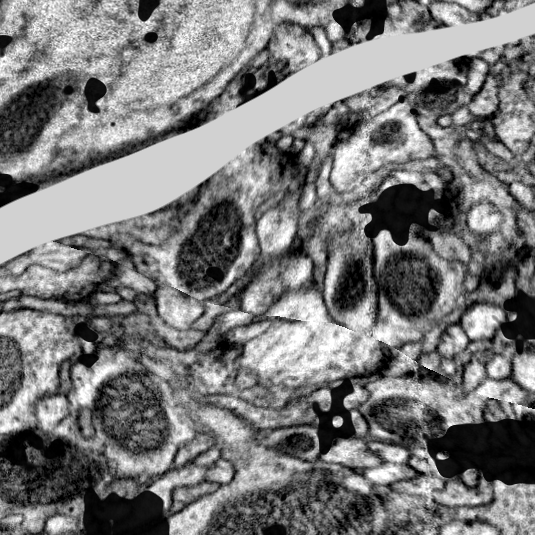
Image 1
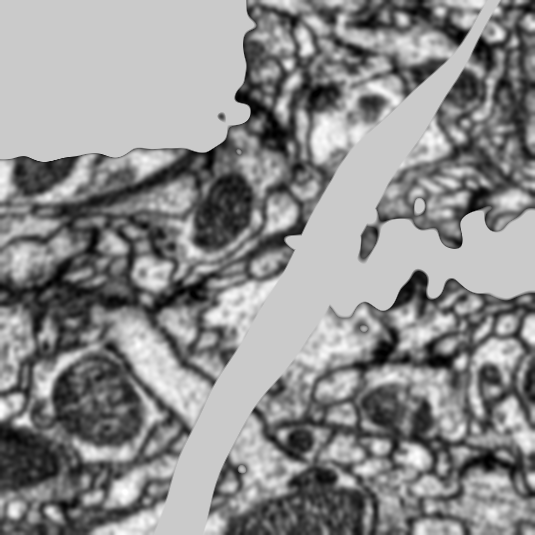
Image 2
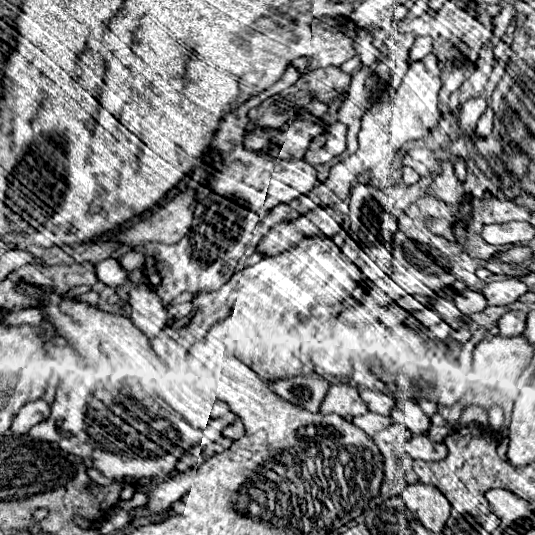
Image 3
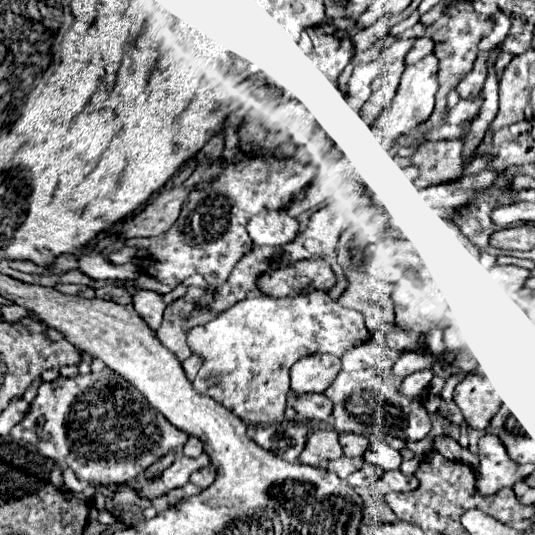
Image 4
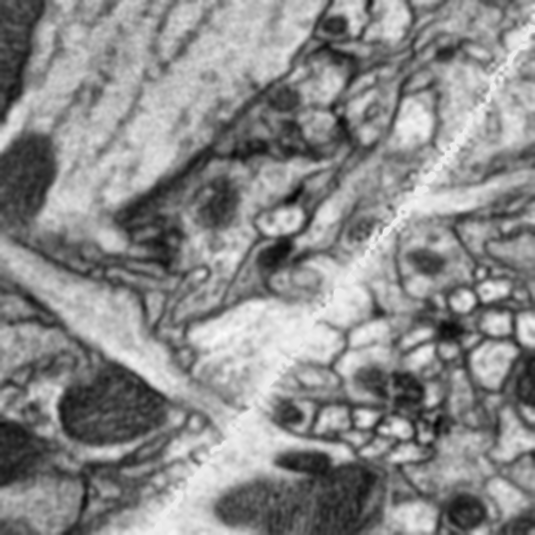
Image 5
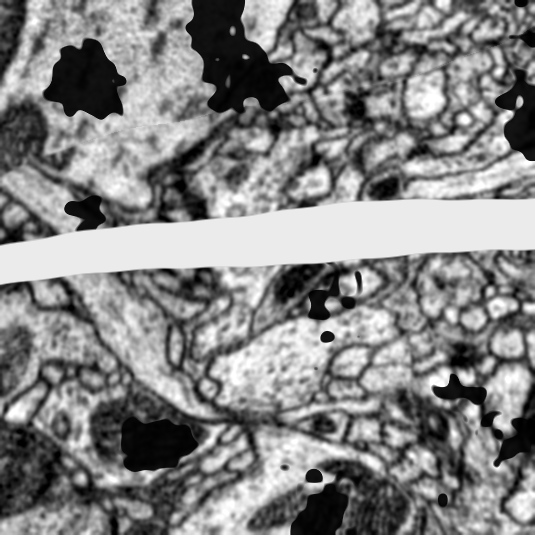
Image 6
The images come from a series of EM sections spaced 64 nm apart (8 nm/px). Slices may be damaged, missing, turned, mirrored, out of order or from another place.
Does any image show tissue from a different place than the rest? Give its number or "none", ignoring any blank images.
none

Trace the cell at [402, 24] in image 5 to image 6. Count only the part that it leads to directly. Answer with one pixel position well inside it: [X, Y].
[358, 17]

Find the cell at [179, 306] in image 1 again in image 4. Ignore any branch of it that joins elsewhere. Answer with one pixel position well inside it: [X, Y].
[148, 304]

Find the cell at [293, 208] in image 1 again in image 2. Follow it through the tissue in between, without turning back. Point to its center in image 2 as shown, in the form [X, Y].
[282, 215]

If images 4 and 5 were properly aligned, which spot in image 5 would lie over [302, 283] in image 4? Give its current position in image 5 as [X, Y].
[306, 276]

